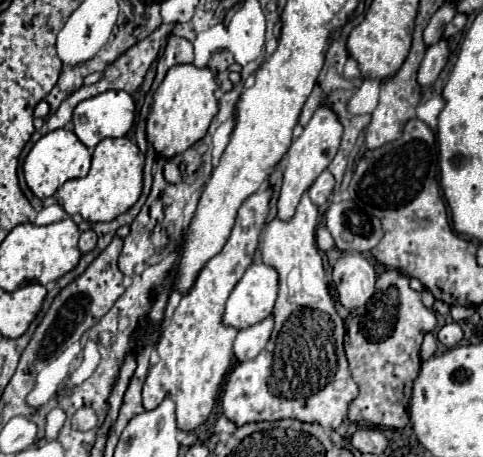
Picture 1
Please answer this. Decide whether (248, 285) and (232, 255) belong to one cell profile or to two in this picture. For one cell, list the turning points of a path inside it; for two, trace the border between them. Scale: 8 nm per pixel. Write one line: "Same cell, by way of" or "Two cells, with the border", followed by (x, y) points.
Two cells, with the border (238, 331), (236, 328), (225, 326), (222, 317), (229, 294), (231, 294), (237, 282), (241, 280), (247, 268), (254, 261)

